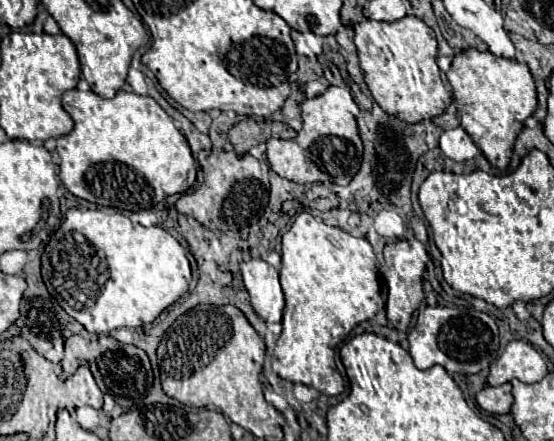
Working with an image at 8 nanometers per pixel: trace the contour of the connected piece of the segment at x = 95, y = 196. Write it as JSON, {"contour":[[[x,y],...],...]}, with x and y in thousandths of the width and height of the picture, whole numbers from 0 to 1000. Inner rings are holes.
{"contour":[[[125,204],[114,213],[114,245],[132,268],[135,290],[121,308],[103,313],[103,349],[110,358],[106,404],[132,444],[168,463],[244,481],[276,472],[301,444],[330,440],[352,417],[356,381],[338,313],[316,290],[309,263],[273,218],[215,204],[208,222],[193,227],[164,204]]]}

